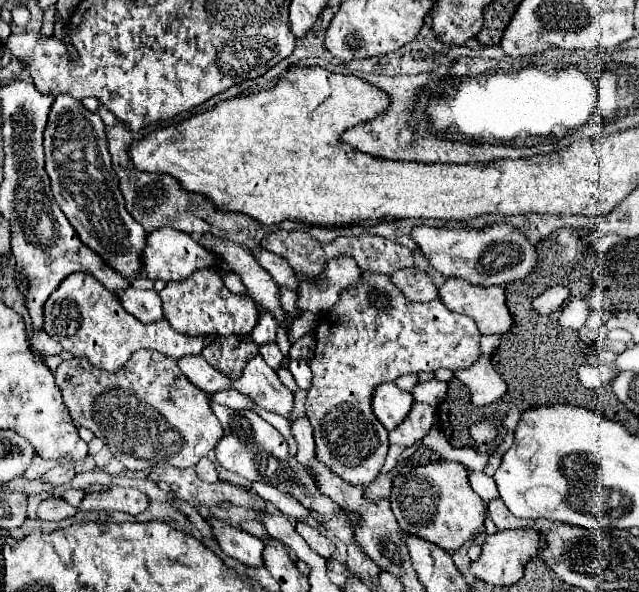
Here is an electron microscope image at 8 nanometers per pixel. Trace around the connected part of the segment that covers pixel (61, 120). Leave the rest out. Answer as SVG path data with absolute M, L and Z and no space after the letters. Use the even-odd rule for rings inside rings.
M57 95L45 127L45 171L51 179L51 193L65 217L77 229L81 241L99 253L111 267L127 279L141 273L141 249L145 245L145 229L125 209L119 191L111 153L107 149L105 123L97 113L87 111L81 101L71 95Z

